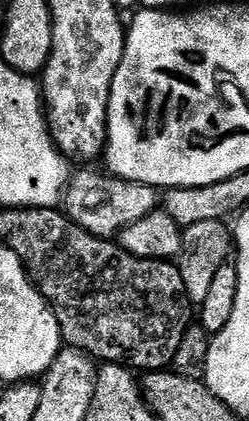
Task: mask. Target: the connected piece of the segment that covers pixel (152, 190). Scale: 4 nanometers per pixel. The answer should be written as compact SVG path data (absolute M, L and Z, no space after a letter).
M84 167L81 173L80 170L73 172L62 205L68 217L78 223L78 227L90 231L96 237L116 239L126 227L138 223L138 219L146 219L146 215L161 208L162 193L155 185L141 181L123 181L107 172L95 173L92 167Z

